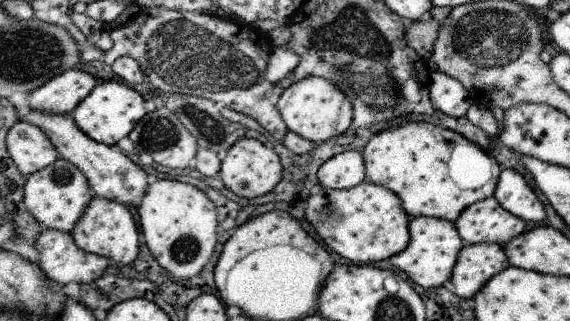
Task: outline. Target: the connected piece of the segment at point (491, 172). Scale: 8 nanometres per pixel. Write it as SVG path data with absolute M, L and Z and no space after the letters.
M427 121L377 128L362 157L366 178L393 191L411 219L433 217L454 223L469 205L494 197L503 171L495 157L486 155L479 145Z

